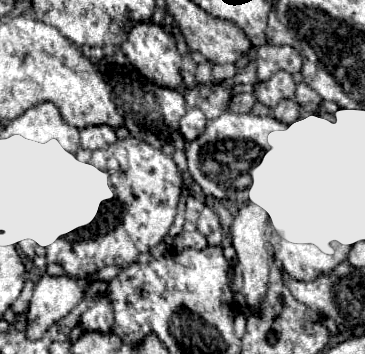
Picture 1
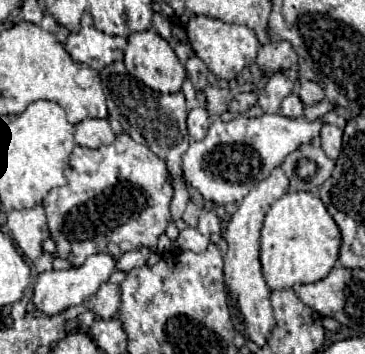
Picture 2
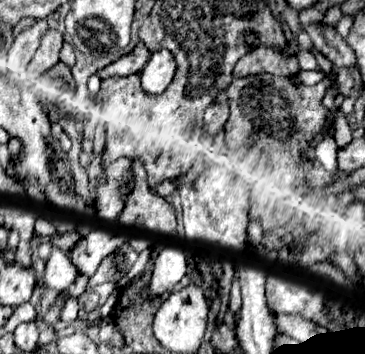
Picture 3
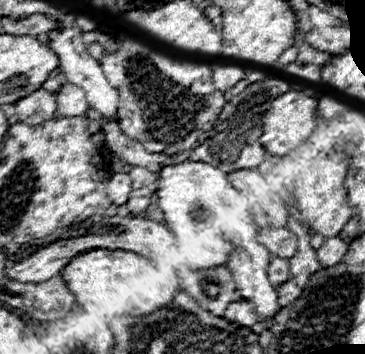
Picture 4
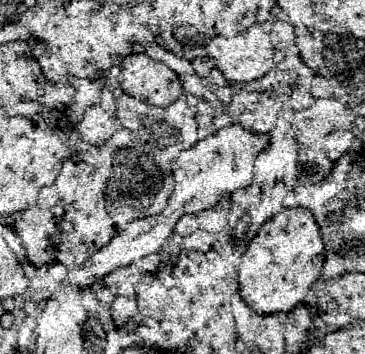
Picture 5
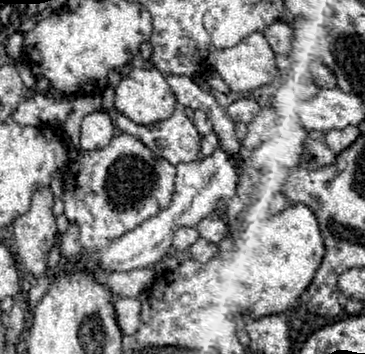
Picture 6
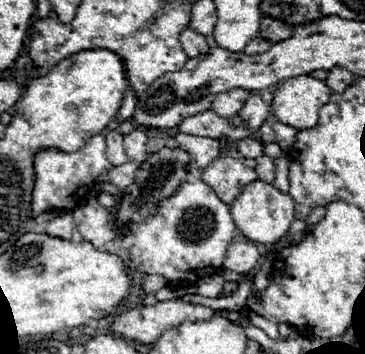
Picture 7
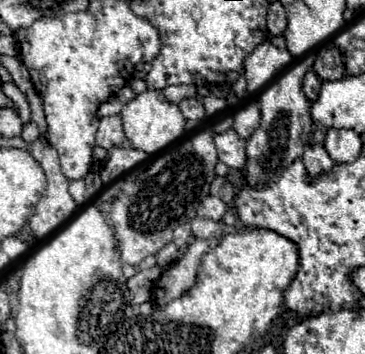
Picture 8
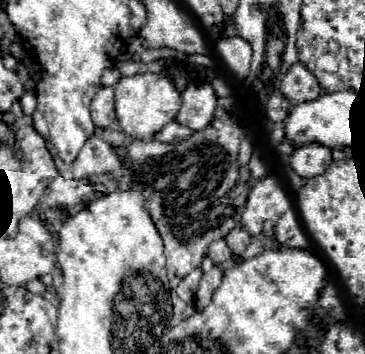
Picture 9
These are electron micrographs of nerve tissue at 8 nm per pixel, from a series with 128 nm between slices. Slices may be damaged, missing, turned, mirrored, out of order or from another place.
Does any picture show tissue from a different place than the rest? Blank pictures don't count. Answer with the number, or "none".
3

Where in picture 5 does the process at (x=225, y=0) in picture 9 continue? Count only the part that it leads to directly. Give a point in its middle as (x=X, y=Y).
(x=283, y=36)

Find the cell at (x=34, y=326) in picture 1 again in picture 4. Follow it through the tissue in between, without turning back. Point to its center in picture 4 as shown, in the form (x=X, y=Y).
(x=79, y=68)

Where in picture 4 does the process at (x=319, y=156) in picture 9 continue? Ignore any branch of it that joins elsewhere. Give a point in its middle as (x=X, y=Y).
(x=243, y=313)

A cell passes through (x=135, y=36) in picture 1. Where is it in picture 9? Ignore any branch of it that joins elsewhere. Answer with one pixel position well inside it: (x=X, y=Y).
(x=146, y=104)

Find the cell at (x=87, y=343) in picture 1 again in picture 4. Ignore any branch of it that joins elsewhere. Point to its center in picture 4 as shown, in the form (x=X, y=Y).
(x=39, y=106)

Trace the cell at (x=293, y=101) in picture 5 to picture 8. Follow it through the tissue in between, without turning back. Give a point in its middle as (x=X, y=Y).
(x=311, y=86)

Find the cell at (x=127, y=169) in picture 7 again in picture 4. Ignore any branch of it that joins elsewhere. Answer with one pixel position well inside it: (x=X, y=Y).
(x=140, y=178)

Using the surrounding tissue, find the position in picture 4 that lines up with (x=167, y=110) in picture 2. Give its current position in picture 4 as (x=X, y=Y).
(x=250, y=143)

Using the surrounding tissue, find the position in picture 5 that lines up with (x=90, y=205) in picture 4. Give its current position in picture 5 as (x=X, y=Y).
(x=207, y=270)

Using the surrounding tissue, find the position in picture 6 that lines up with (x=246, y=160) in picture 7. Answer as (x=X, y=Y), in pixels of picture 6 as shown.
(x=194, y=120)

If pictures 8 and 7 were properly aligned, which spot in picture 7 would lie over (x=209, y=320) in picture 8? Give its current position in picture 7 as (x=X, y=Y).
(x=31, y=152)

